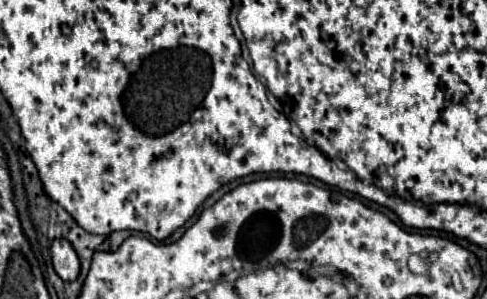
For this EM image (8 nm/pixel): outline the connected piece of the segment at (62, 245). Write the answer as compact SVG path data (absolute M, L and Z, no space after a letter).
M54 239L50 245L50 259L54 265L54 271L64 281L74 281L80 273L80 261L74 251L74 247L66 239Z

